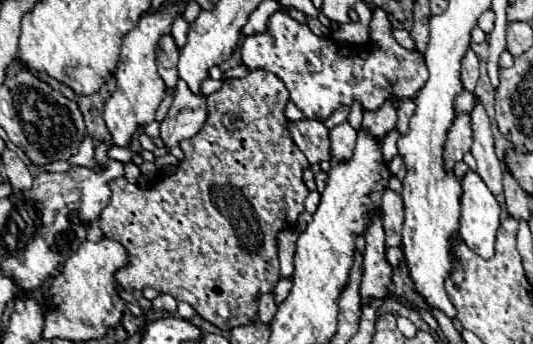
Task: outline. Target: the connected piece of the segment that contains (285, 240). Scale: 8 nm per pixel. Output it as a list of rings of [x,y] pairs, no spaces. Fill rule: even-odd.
[[[286,229],[278,235],[278,257],[280,257],[280,275],[290,277],[294,273],[294,245],[298,241],[296,229]]]

